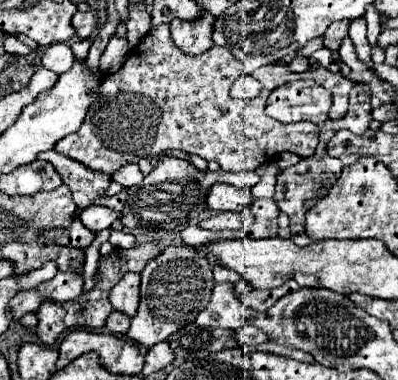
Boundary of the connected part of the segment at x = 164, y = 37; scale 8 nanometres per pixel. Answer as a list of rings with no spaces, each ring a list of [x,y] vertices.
[[[159,25],[145,35],[117,73],[103,79],[99,97],[91,105],[81,129],[61,139],[55,151],[107,175],[113,175],[123,165],[139,163],[143,157],[157,157],[167,149],[181,149],[207,161],[217,161],[223,171],[251,171],[281,151],[311,157],[319,141],[319,129],[311,121],[281,123],[265,115],[269,93],[287,81],[297,81],[297,77],[313,79],[333,93],[329,117],[341,119],[347,111],[347,95],[355,85],[341,73],[331,73],[325,67],[297,75],[291,73],[287,65],[265,65],[253,73],[253,77],[263,83],[261,97],[241,101],[229,95],[231,85],[239,77],[241,65],[229,49],[213,45],[197,57],[187,57],[173,45],[169,25]]]

